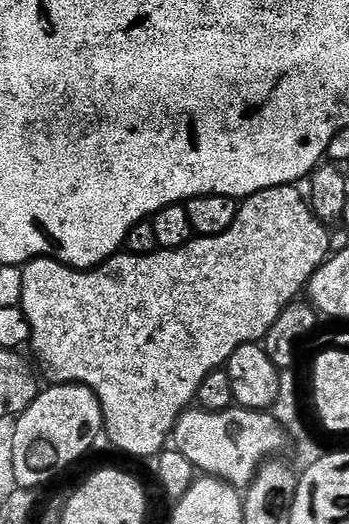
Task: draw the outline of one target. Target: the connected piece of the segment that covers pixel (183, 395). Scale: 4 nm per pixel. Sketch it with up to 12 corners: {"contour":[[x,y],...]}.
{"contour":[[296,185],[217,237],[23,266],[43,380],[155,458],[333,252]]}

